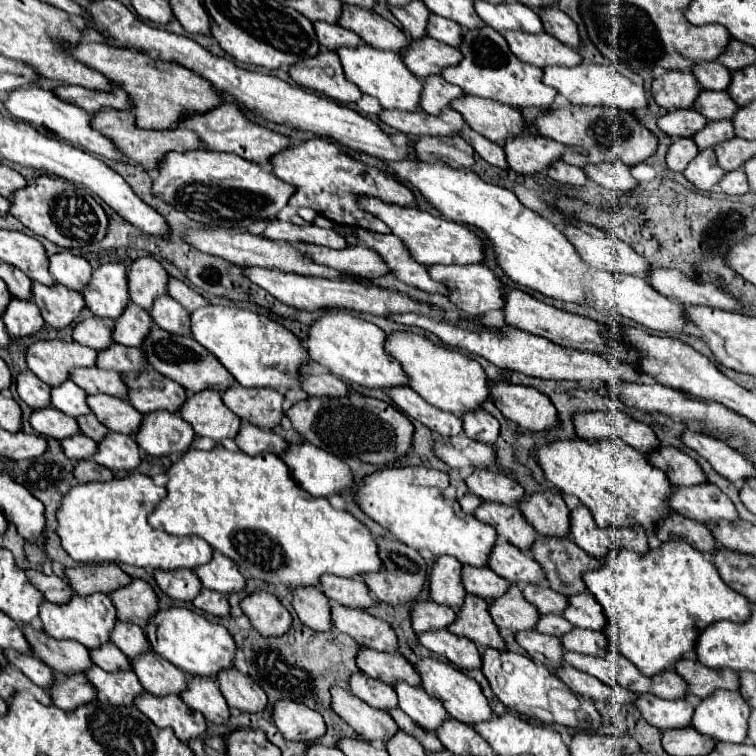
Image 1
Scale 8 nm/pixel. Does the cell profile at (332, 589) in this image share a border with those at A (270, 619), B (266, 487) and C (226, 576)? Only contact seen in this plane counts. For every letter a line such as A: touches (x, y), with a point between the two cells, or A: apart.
A: apart
B: touches (337, 575)
C: apart

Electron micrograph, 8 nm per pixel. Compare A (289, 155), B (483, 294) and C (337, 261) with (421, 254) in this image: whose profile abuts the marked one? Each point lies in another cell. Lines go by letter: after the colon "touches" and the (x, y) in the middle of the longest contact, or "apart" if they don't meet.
A: touches (382, 202)
B: touches (455, 264)
C: apart

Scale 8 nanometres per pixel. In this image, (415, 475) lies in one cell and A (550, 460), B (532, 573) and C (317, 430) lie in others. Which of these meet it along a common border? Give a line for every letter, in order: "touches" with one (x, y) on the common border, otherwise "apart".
A: apart
B: touches (491, 550)
C: touches (386, 465)

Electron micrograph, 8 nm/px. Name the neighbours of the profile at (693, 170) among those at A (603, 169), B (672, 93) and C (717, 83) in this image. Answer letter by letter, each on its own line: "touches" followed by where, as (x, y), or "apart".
A: apart
B: apart
C: apart

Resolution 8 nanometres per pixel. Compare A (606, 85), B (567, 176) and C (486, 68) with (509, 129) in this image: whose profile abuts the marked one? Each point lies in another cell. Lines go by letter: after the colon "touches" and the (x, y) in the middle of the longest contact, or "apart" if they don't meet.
A: apart
B: apart
C: touches (492, 99)

